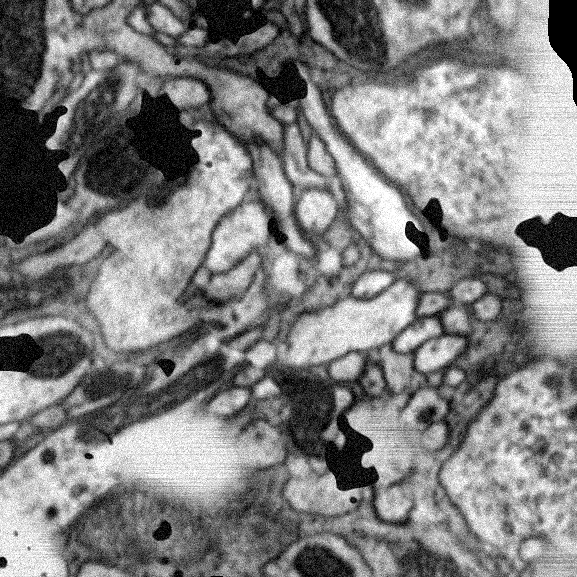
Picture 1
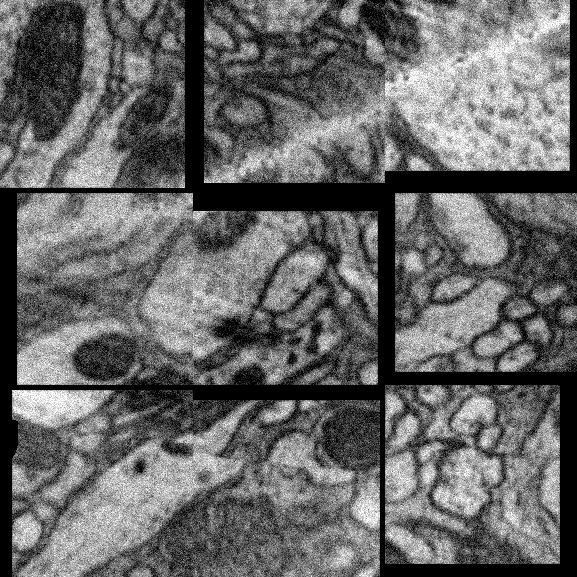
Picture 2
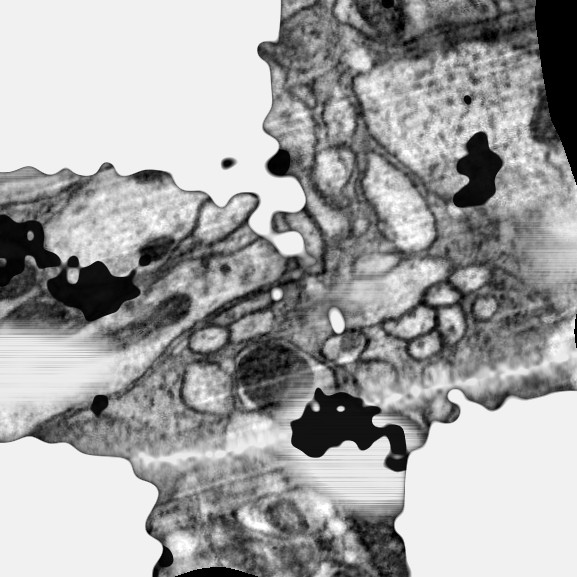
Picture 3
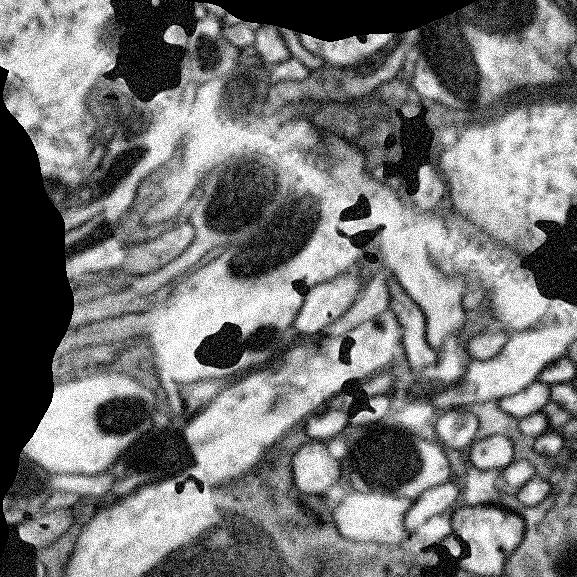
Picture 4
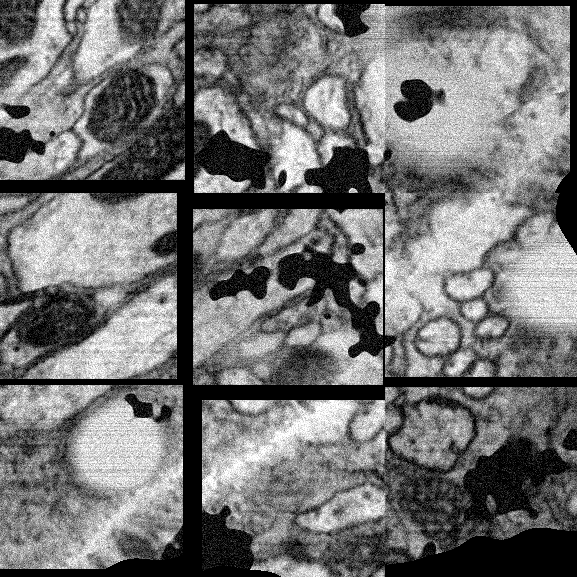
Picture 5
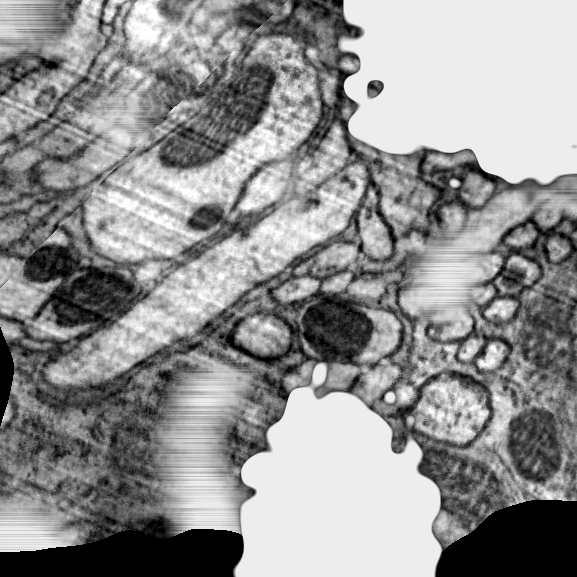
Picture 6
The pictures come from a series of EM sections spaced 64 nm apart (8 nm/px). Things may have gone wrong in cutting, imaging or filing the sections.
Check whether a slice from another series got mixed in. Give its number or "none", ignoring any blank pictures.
none

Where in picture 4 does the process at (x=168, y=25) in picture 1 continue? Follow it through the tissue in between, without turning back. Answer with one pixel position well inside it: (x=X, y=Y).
(x=270, y=48)

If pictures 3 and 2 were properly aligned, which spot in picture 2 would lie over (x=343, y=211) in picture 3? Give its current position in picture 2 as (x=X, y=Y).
(x=419, y=236)

